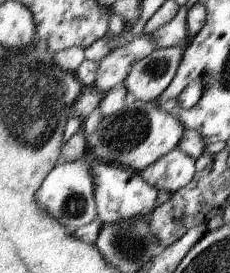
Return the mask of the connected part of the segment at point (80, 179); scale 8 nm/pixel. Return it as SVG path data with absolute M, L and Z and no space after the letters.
M82 156L71 162L60 162L45 177L40 191L36 193L38 204L69 230L76 231L98 217L96 209L96 174Z

